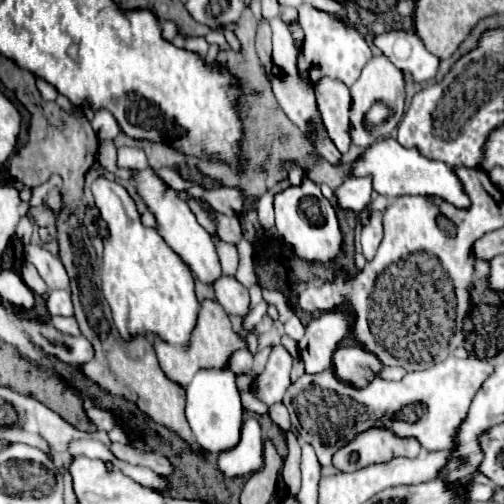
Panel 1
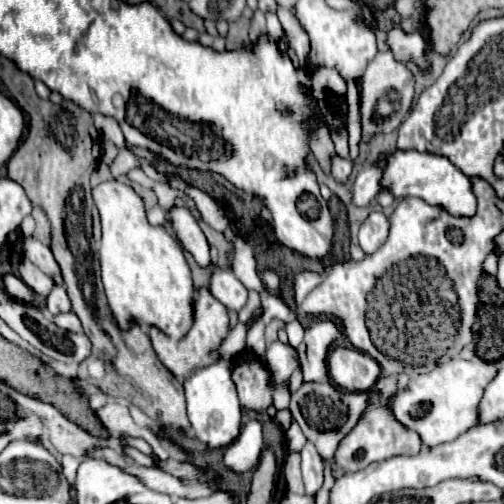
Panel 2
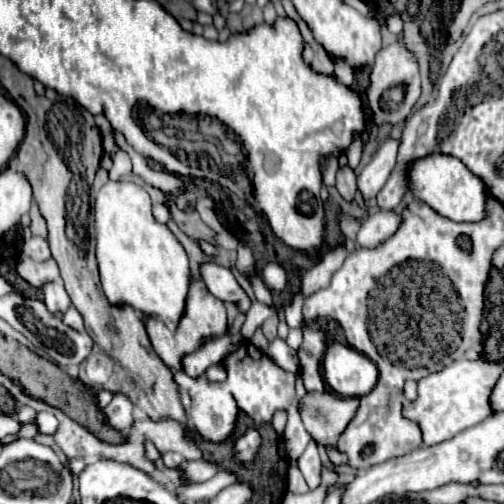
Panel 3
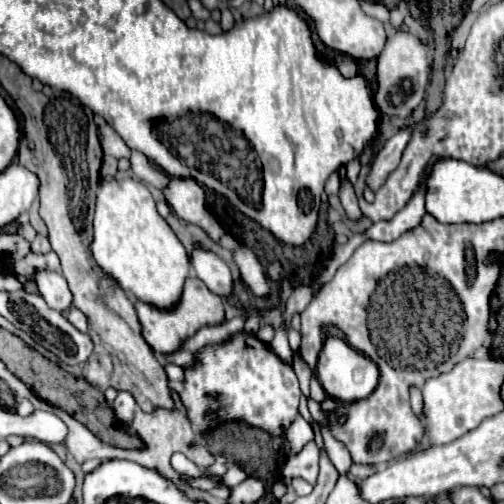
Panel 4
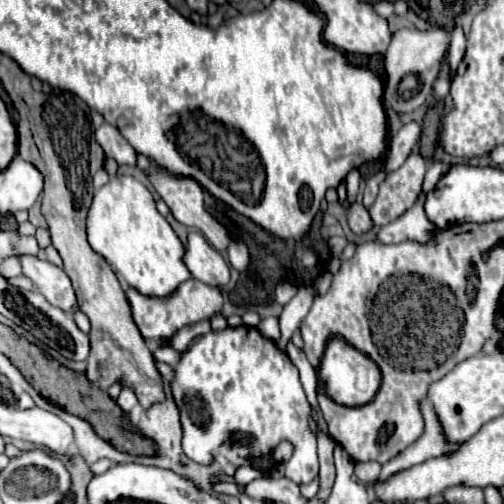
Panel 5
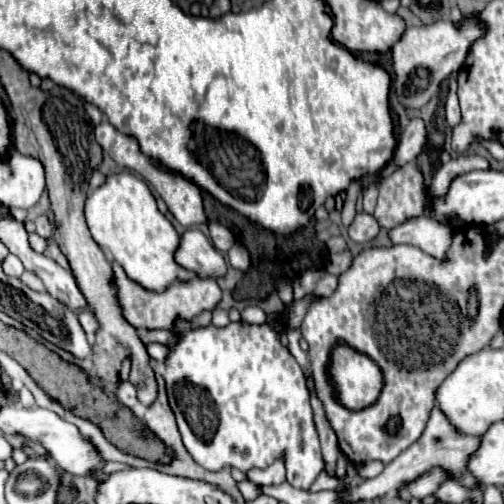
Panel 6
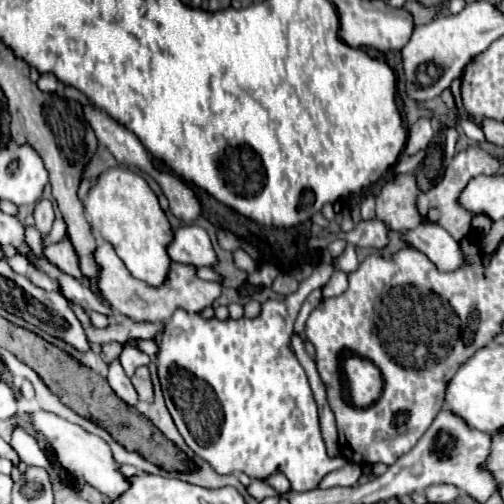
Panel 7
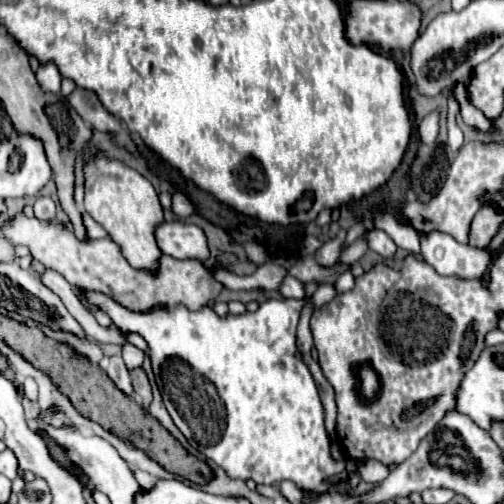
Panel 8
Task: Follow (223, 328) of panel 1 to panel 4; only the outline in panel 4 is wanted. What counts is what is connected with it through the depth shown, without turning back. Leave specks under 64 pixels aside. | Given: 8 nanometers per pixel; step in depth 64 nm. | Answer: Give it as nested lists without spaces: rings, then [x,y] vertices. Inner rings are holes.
[[[188,278],[182,290],[182,296],[178,304],[172,310],[162,310],[162,308],[152,308],[150,304],[144,304],[140,300],[134,302],[138,320],[142,324],[142,336],[144,340],[152,346],[154,352],[158,354],[168,354],[174,350],[180,350],[180,342],[192,336],[198,328],[202,326],[218,326],[224,322],[224,306],[222,298],[210,292],[202,280],[198,278]]]

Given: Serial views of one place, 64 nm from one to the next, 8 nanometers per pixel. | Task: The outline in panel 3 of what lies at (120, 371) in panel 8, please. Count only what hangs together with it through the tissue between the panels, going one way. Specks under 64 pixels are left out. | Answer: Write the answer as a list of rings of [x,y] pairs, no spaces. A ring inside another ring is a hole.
[[[114,394],[112,402],[104,408],[104,414],[106,414],[106,420],[112,428],[124,432],[132,426],[132,408],[134,404],[128,400],[128,396],[124,394]]]

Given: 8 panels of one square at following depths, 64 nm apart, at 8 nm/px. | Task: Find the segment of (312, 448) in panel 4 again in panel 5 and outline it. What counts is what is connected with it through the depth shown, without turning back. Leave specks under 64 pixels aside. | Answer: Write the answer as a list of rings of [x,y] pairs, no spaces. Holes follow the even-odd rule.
[[[228,326],[224,330],[210,330],[202,336],[196,336],[194,342],[188,346],[188,350],[184,350],[180,354],[180,360],[178,364],[172,366],[172,382],[170,382],[170,388],[172,388],[172,396],[174,396],[174,402],[180,410],[180,422],[182,422],[182,430],[184,430],[184,436],[182,436],[182,448],[184,448],[184,454],[202,464],[202,466],[210,466],[214,460],[216,460],[216,454],[224,456],[226,460],[230,460],[234,466],[246,466],[246,464],[252,464],[254,460],[262,460],[262,458],[270,458],[274,448],[282,442],[282,440],[288,440],[292,446],[294,446],[294,454],[292,458],[286,462],[286,478],[296,482],[296,484],[308,484],[312,482],[316,476],[318,476],[318,454],[316,454],[316,434],[312,432],[310,428],[310,404],[308,404],[308,398],[306,398],[306,392],[302,388],[302,382],[300,382],[300,374],[298,374],[298,368],[294,366],[294,362],[288,358],[288,354],[284,350],[278,348],[278,344],[274,340],[268,340],[266,336],[260,334],[258,328],[252,328],[252,326]],[[234,434],[244,434],[242,440],[234,440]]]

